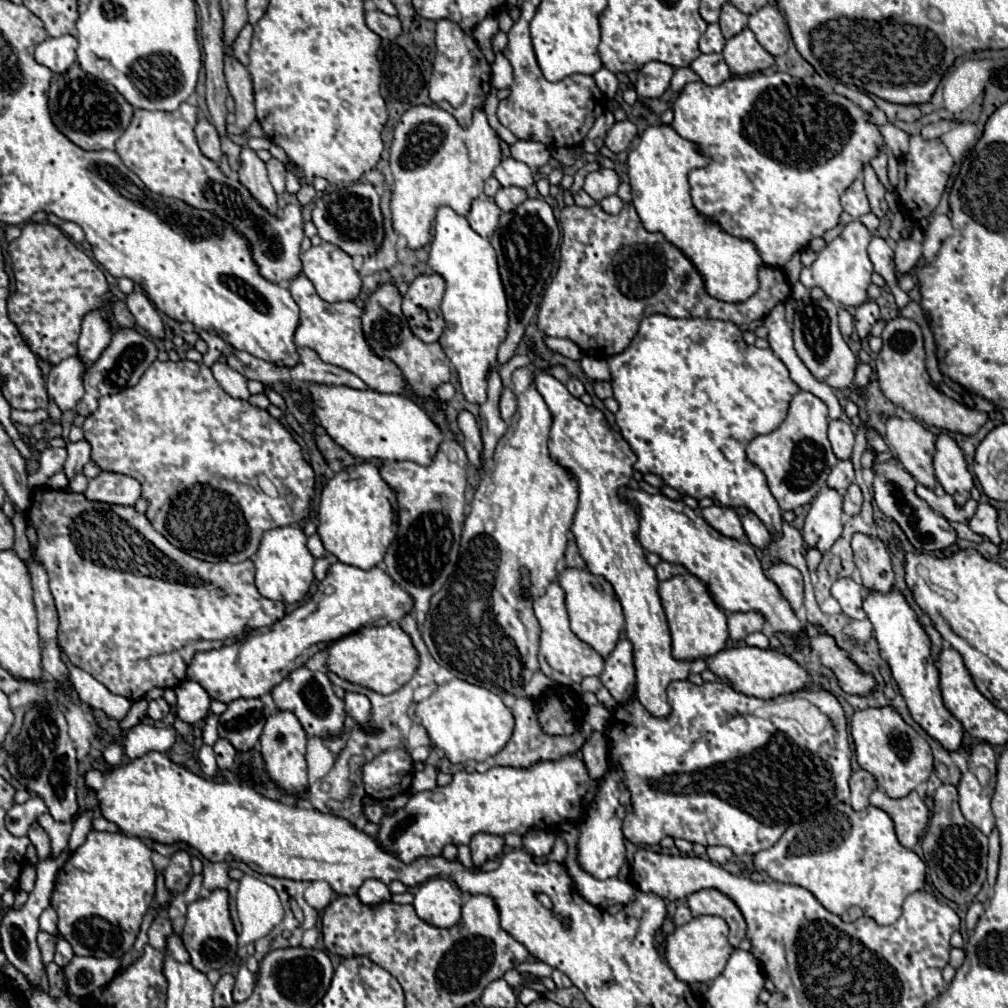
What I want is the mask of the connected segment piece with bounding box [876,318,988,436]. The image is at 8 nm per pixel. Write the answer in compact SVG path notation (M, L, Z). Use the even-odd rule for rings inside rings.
M908 318L888 320L886 328L882 332L882 342L884 342L882 350L878 352L878 358L876 358L876 374L878 374L878 386L880 386L882 394L892 404L904 408L916 420L920 420L928 426L946 430L950 434L964 434L964 436L976 434L978 428L988 420L988 416L984 412L966 408L932 386L930 376L924 366L926 352L924 352L922 332L914 320L908 320Z

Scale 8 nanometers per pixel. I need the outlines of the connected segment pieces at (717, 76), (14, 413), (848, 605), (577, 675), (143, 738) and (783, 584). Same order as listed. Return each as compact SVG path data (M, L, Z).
M716 52L712 54L700 54L692 64L690 68L710 86L720 86L722 82L726 82L732 74L724 62L724 58Z
M12 409L11 411L11 419L14 422L23 424L23 425L27 425L27 426L32 426L35 423L41 422L47 420L47 416L45 415L45 413L43 415L40 415L40 413L42 414L44 410L38 409L36 411L22 411L22 410L18 410L18 409Z
M842 578L836 580L832 586L832 596L840 602L842 612L848 618L856 618L856 620L864 620L866 614L862 610L862 600L866 596L866 588L858 582L854 582L852 578Z
M550 582L544 596L534 598L532 608L534 608L534 616L540 624L540 650L538 650L540 670L548 678L552 678L560 684L566 684L566 686L570 686L574 682L580 684L582 678L586 678L586 676L600 676L600 672L604 668L604 658L570 630L570 620L568 620L568 612L566 612L566 604L564 604L564 590L556 582Z
M138 724L130 730L130 734L126 738L126 754L134 760L152 750L166 752L176 742L176 736L178 736L178 732L174 726L154 728L154 726Z
M772 562L768 566L768 576L776 582L784 598L790 602L792 610L798 612L804 604L804 584L802 584L802 574L784 562Z

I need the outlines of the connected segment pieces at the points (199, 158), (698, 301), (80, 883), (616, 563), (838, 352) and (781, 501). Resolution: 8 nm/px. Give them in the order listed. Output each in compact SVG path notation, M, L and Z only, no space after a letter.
M182 102L174 112L134 110L130 126L118 138L116 154L122 158L126 168L136 172L152 192L184 200L200 210L210 210L218 218L234 224L250 242L254 260L264 278L272 282L296 278L302 272L300 242L304 238L300 208L288 204L278 216L274 216L266 212L234 176L224 176L218 164L208 160L198 148L194 136L194 126L198 120L196 114L198 106L188 102Z
M598 204L592 208L566 206L560 214L560 226L562 262L540 304L538 326L548 336L574 340L584 354L596 358L610 358L622 352L636 336L640 320L656 312L674 318L708 316L746 326L768 316L778 302L786 302L792 296L786 272L762 266L758 270L760 288L750 300L742 304L712 300L692 260L660 232L648 232L632 204L624 204L616 216L606 214Z
M92 830L84 844L78 846L62 870L58 870L54 892L50 898L50 904L58 912L58 930L62 936L70 942L76 956L94 956L102 958L102 952L106 956L122 958L134 944L144 914L154 902L154 880L156 870L150 860L152 850L138 838L138 836L126 836L122 832L96 832Z
M536 372L534 380L538 392L542 394L554 416L554 424L550 430L550 454L558 464L572 470L580 482L578 510L572 524L580 556L586 560L592 574L604 576L614 586L614 592L624 608L624 634L632 644L636 668L636 698L646 706L652 716L668 716L668 684L672 680L686 678L690 670L704 672L708 666L702 658L696 662L682 662L676 660L670 652L672 640L664 608L660 604L662 600L658 596L656 572L652 566L648 566L644 548L638 542L638 514L634 506L630 506L630 502L626 502L618 494L618 490L626 488L632 478L632 464L636 462L636 456L630 446L614 446L616 436L598 408L586 406L584 402L574 398L568 388L550 374Z
M800 300L796 306L794 316L794 348L800 356L800 360L806 364L806 368L816 376L816 380L832 386L834 390L852 390L854 382L854 368L856 368L856 356L844 342L840 330L838 330L838 308L832 300Z
M800 390L792 398L788 416L780 424L780 428L776 428L770 434L756 436L748 444L746 448L748 460L764 472L768 480L768 488L782 510L796 510L808 504L818 494L818 490L826 484L830 470L838 462L828 442L826 430L828 430L826 404L820 398L816 398L812 392Z

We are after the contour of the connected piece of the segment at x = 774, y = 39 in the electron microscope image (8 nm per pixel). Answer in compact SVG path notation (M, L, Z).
M764 6L748 18L748 28L754 32L756 40L772 54L780 56L788 48L786 40L786 22L778 8Z

